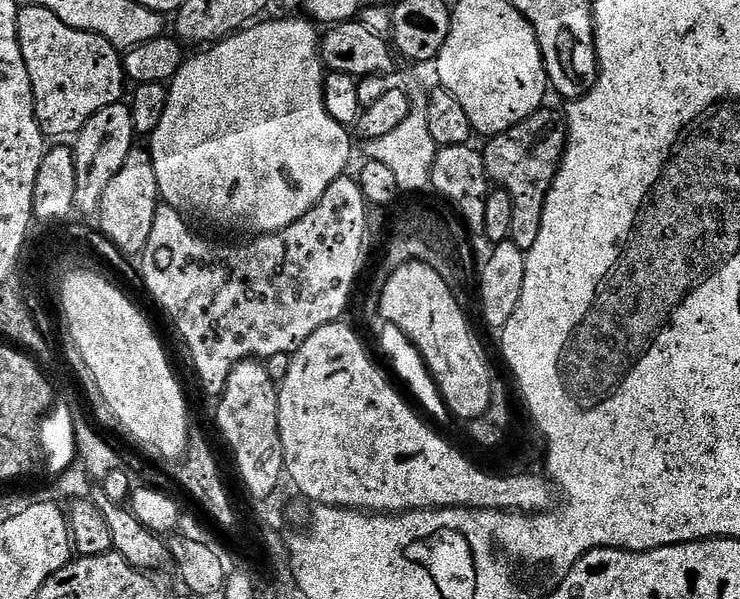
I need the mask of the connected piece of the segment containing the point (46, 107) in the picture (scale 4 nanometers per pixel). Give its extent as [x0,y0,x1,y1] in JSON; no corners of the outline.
[16,6,126,137]

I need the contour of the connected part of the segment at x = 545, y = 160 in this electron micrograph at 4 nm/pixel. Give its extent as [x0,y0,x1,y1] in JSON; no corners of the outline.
[482,110,568,253]

